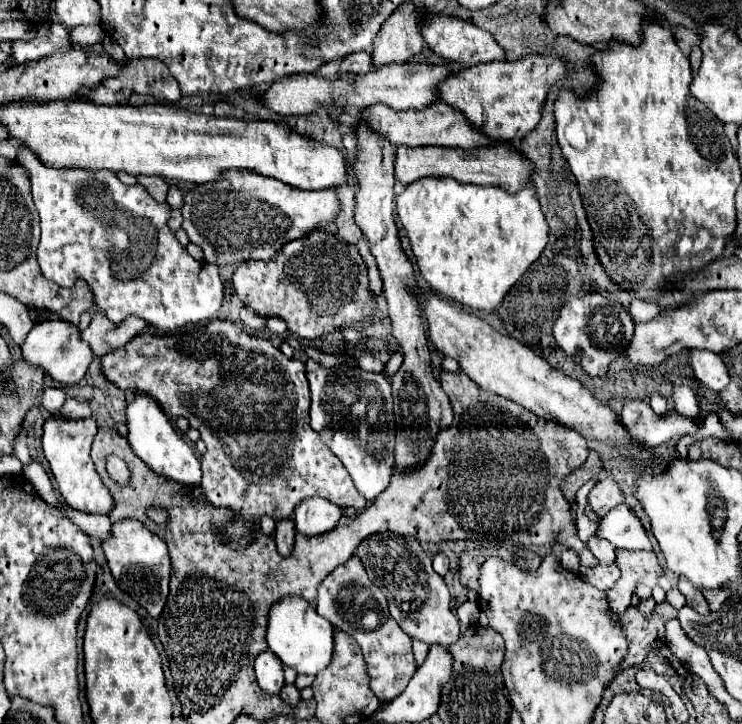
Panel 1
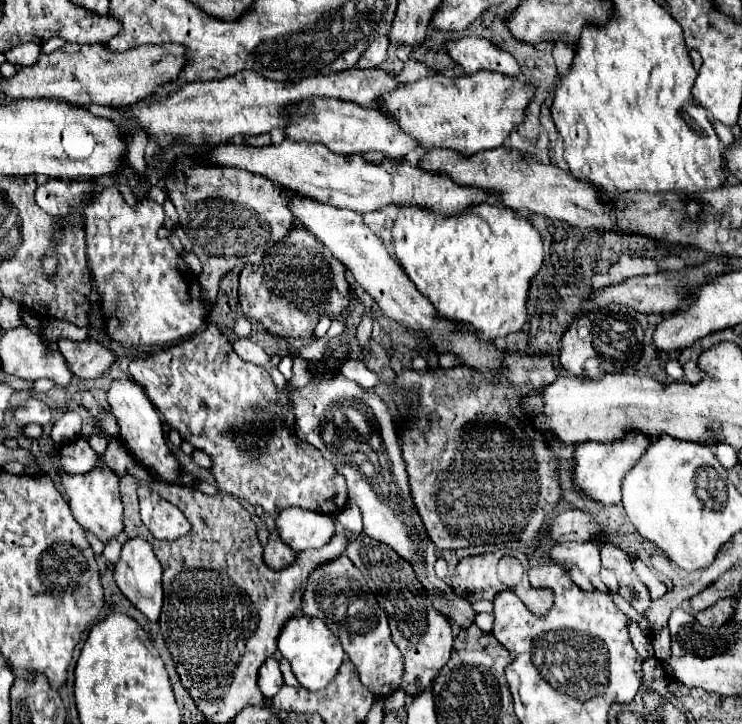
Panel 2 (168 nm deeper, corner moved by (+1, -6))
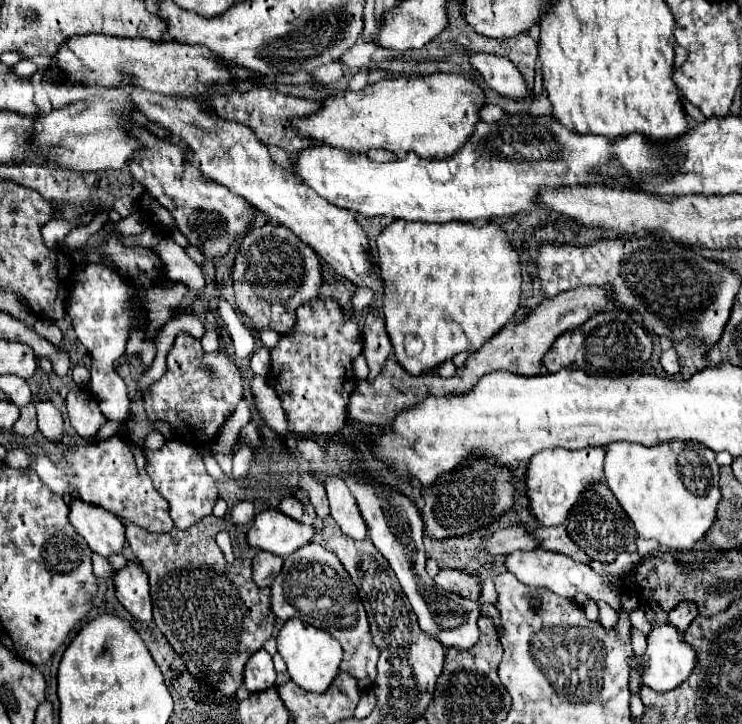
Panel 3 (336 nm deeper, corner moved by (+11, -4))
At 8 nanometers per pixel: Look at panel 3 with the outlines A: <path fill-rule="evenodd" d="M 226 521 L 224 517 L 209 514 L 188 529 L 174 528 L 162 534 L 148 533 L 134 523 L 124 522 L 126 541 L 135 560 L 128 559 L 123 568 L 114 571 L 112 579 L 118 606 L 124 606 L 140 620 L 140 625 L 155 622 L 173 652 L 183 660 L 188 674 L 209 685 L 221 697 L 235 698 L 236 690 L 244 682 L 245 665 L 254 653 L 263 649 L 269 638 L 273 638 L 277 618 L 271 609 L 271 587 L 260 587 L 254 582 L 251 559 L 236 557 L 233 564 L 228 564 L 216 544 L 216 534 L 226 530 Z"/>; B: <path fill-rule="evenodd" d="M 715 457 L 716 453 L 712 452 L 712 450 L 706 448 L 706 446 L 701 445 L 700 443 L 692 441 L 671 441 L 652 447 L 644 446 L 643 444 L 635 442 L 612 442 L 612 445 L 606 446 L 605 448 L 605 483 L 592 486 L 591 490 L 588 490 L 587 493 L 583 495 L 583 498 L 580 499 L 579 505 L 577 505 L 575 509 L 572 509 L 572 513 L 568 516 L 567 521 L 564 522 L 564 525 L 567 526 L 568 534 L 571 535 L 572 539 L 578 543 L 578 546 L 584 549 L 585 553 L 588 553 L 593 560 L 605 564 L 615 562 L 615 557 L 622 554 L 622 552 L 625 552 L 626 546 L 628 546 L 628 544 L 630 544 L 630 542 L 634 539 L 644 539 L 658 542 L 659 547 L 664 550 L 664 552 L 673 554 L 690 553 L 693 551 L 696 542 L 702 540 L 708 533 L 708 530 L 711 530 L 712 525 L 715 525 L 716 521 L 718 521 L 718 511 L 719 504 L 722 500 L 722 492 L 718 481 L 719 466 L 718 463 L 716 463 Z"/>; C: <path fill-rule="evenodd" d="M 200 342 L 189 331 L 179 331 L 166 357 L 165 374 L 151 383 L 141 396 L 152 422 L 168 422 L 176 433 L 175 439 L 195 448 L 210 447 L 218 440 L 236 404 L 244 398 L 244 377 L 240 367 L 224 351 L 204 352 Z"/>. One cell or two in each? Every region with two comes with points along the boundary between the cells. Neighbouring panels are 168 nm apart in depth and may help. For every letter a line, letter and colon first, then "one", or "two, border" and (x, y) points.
A: two, border (134, 560), (147, 573), (153, 620)
B: two, border (606, 483), (620, 508), (632, 523), (637, 538)
C: one

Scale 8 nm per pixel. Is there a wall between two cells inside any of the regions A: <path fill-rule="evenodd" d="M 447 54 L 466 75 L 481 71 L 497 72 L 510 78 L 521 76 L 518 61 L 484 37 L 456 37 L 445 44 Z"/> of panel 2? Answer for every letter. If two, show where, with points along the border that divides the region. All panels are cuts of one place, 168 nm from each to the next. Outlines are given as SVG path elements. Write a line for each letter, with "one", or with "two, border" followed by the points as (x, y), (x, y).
A: one

